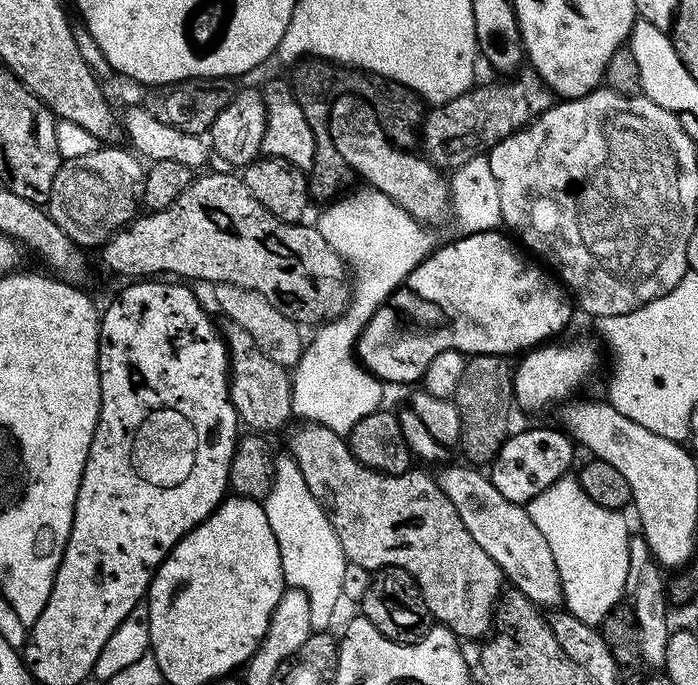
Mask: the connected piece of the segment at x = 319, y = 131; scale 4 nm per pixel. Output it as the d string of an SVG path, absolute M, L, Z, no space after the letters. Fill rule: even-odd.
M305 58L291 69L290 83L292 92L296 95L298 106L302 106L302 114L306 114L306 122L310 122L310 130L314 130L314 162L307 177L310 196L313 201L331 201L339 197L354 180L354 173L335 149L332 135L328 133L330 105L333 100L351 94L365 104L370 104L382 130L397 149L411 149L418 140L418 129L426 112L425 101L416 93L404 88L401 84L387 80L377 72L367 72L364 68L354 68L346 64L338 64L334 60ZM293 71L293 72L292 72ZM345 187L345 188L344 188ZM344 188L344 189L343 189Z

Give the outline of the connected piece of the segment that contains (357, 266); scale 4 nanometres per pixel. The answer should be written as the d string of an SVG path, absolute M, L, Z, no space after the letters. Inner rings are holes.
M361 186L357 192L349 191L347 194L341 195L339 198L333 199L331 203L327 205L328 208L320 216L320 221L315 221L314 226L322 234L322 238L326 238L326 242L335 250L342 259L344 259L345 264L348 265L350 269L351 284L350 284L350 295L348 298L348 308L345 310L344 315L338 317L336 320L329 320L327 324L319 325L315 329L316 337L313 340L309 339L307 341L304 352L300 356L300 361L296 364L295 368L291 369L290 375L292 378L292 414L293 417L299 418L304 422L311 422L313 424L321 424L326 426L330 430L339 432L341 434L347 434L352 427L358 422L362 422L362 418L366 418L366 414L377 411L381 407L380 404L384 400L384 391L386 391L385 385L382 381L375 376L374 373L368 371L363 364L360 363L359 359L354 355L354 349L356 346L356 341L360 339L360 331L368 325L372 315L381 308L382 305L388 303L388 297L396 291L397 288L403 284L405 278L414 271L422 261L428 257L431 252L434 251L434 243L432 244L432 236L427 227L421 224L419 221L415 220L410 213L400 205L396 205L386 194L379 192L374 187Z

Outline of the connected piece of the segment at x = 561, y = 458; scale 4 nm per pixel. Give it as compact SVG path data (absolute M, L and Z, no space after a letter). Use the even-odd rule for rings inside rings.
M524 428L509 435L490 465L492 485L502 498L527 506L548 487L554 486L554 482L569 475L574 441L567 432L556 428Z

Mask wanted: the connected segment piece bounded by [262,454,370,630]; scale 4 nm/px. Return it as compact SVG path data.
M277 455L272 486L270 494L264 497L262 503L266 518L270 518L270 530L274 530L274 538L278 538L285 585L302 590L306 598L310 598L310 622L313 629L331 629L332 615L340 604L340 595L344 592L346 599L359 602L366 594L369 569L350 564L344 559L338 534L334 526L330 526L330 518L326 518L314 494L310 494L310 486L306 486L306 478L302 478L302 470L298 470L298 462L292 455Z

